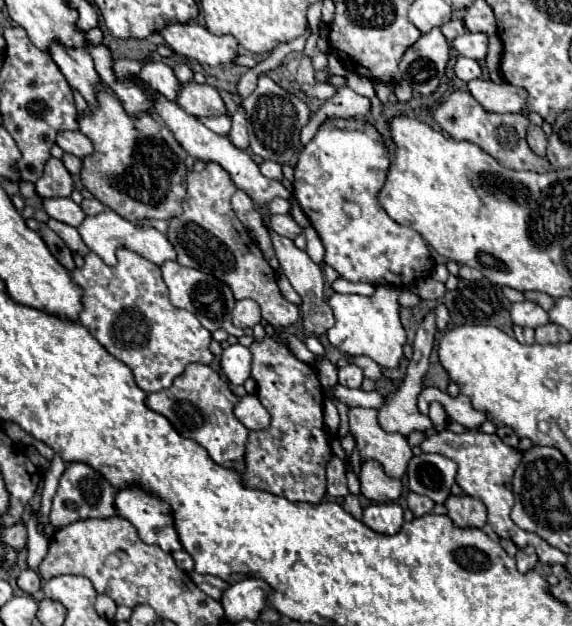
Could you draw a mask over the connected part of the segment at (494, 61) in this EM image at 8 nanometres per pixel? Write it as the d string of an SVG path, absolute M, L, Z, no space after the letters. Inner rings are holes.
M498 35L490 37L490 49L486 56L486 67L488 67L489 77L494 83L502 83L500 79L500 39Z

